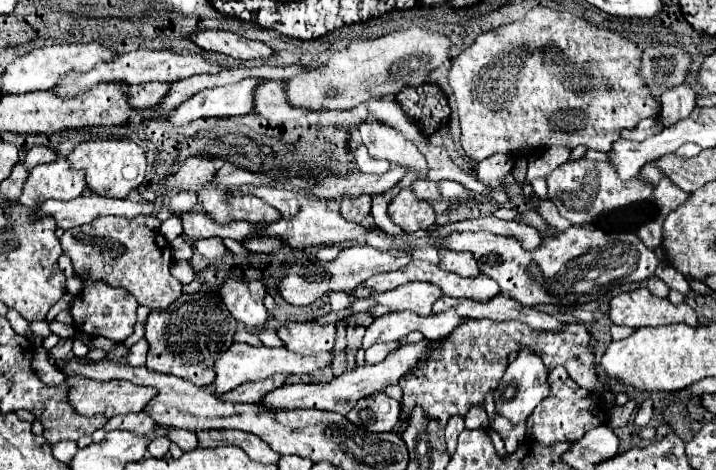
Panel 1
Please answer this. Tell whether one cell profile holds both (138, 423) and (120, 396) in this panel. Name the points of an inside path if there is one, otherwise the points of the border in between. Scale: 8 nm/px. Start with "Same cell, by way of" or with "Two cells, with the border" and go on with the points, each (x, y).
Two cells, with the border (109, 419), (117, 415), (140, 413), (144, 411)

